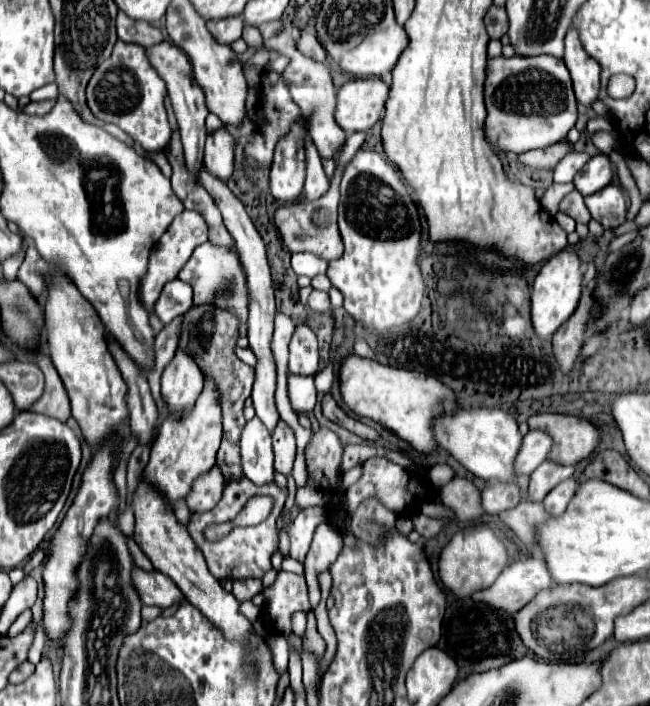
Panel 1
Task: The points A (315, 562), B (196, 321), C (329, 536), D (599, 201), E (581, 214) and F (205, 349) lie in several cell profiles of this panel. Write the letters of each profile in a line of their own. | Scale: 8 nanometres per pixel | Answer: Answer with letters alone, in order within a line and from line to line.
A C
B F
D
E

